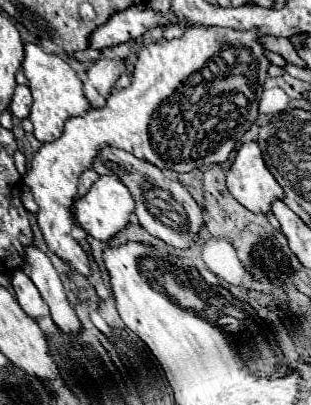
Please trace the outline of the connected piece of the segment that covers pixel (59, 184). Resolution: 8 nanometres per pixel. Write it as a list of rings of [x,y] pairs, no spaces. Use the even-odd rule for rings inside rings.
[[[186,26],[182,38],[170,42],[152,42],[138,50],[138,58],[132,70],[132,82],[124,90],[112,90],[106,98],[106,106],[88,112],[84,118],[70,118],[64,126],[64,132],[58,140],[46,142],[32,158],[32,168],[24,176],[24,184],[32,188],[34,200],[40,206],[38,224],[48,242],[48,248],[66,260],[76,272],[88,276],[88,258],[76,240],[70,238],[70,230],[76,226],[72,220],[70,206],[78,196],[78,176],[88,170],[104,146],[120,148],[134,154],[140,160],[152,162],[160,170],[174,170],[178,174],[192,172],[208,164],[224,164],[234,150],[242,134],[258,118],[258,100],[264,90],[264,80],[268,76],[268,58],[266,48],[262,46],[264,34],[260,30],[232,30],[218,26]],[[228,48],[246,48],[250,50],[250,62],[228,64]]]

